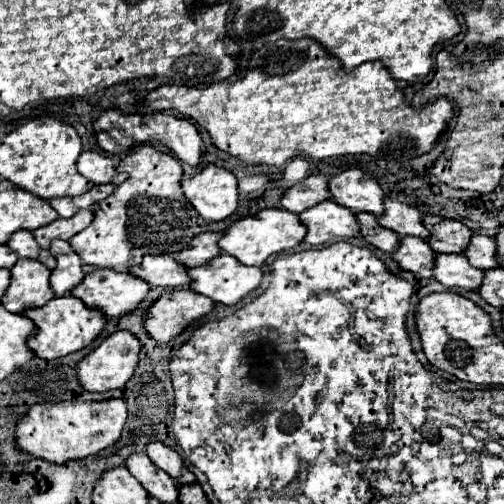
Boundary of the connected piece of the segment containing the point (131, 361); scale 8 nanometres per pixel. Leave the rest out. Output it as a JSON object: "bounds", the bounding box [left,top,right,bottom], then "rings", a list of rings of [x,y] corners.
{"bounds":[76,330,140,392],"rings":[[[126,330],[114,332],[108,338],[104,338],[98,348],[94,348],[78,362],[76,366],[78,382],[88,392],[108,392],[108,390],[122,388],[132,378],[138,364],[138,356],[140,356],[140,342],[136,340],[136,336]]]}

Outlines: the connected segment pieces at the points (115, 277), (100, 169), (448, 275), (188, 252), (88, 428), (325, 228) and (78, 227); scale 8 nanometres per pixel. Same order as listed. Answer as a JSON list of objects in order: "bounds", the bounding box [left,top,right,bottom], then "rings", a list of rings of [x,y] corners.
[{"bounds":[70,268,150,318],"rings":[[[98,268],[86,274],[84,280],[72,288],[70,296],[110,318],[132,312],[144,300],[148,290],[150,286],[144,284],[144,280],[138,280],[128,272]]]},{"bounds":[76,152,116,184],"rings":[[[82,152],[76,166],[78,166],[78,172],[94,184],[108,184],[116,174],[114,162],[98,152]]]},{"bounds":[434,254,484,290],"rings":[[[436,254],[434,256],[434,280],[446,288],[478,290],[484,272],[466,262],[464,254]]]},{"bounds":[174,232,220,268],"rings":[[[216,232],[198,234],[196,238],[192,238],[192,242],[184,250],[176,252],[174,258],[176,258],[176,262],[180,262],[188,268],[202,266],[220,254],[218,240],[220,240],[220,234],[216,234]]]},{"bounds":[16,398,126,464],"rings":[[[118,398],[102,402],[60,402],[36,404],[16,424],[16,448],[50,464],[66,464],[74,458],[86,458],[112,446],[126,422],[126,402]]]},{"bounds":[298,200,360,246],"rings":[[[324,200],[304,210],[302,214],[298,214],[298,220],[308,230],[304,242],[312,246],[320,246],[332,236],[350,238],[360,232],[360,226],[356,226],[356,214],[344,206],[338,206],[332,200]]]},{"bounds":[32,210,94,248],"rings":[[[80,210],[72,218],[58,218],[58,220],[46,224],[44,228],[36,228],[32,234],[42,248],[50,248],[50,240],[60,238],[60,240],[68,242],[74,234],[78,234],[86,226],[90,226],[92,220],[94,220],[92,210]]]}]

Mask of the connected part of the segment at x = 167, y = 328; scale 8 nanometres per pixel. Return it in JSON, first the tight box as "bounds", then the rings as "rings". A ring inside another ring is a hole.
{"bounds":[144,288,212,342],"rings":[[[190,288],[166,290],[150,304],[144,318],[144,328],[156,342],[176,338],[190,322],[212,312],[212,300],[192,292]]]}

